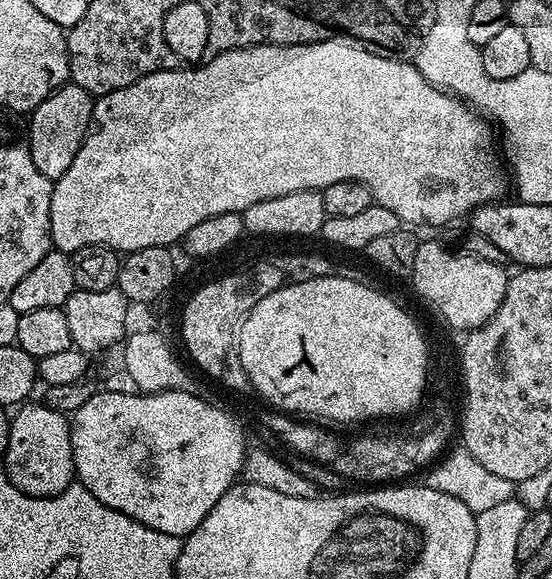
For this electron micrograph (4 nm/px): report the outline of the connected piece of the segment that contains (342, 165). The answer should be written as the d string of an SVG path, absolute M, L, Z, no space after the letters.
M344 37L298 45L263 43L257 47L243 47L213 55L207 62L205 67L196 67L193 71L173 69L150 73L134 81L134 85L126 85L126 89L101 95L93 102L92 125L84 135L78 157L74 157L70 169L66 169L66 173L62 173L62 177L58 177L52 184L50 229L55 250L71 253L86 245L110 247L117 253L151 247L171 248L172 243L179 244L184 235L190 233L194 225L206 221L206 217L218 217L218 213L235 211L243 213L250 205L258 205L258 201L270 201L270 197L286 197L286 193L321 192L334 185L334 181L362 181L362 185L370 189L375 206L390 209L390 213L394 213L401 224L440 227L443 223L452 223L455 219L462 218L463 215L464 218L471 216L476 208L499 200L504 183L506 187L506 175L494 146L494 131L489 120L469 107L464 100L430 85L430 81L426 81L426 77L422 77L422 73L416 68L415 62L375 55L367 47Z

